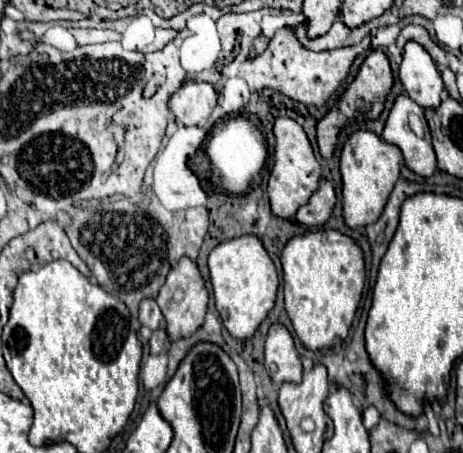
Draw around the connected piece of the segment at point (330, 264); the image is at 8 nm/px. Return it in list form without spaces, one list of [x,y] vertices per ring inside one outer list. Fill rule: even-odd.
[[[333,228],[303,232],[285,244],[281,264],[285,310],[301,344],[309,350],[319,350],[333,346],[335,340],[343,340],[349,334],[365,286],[361,246]]]

